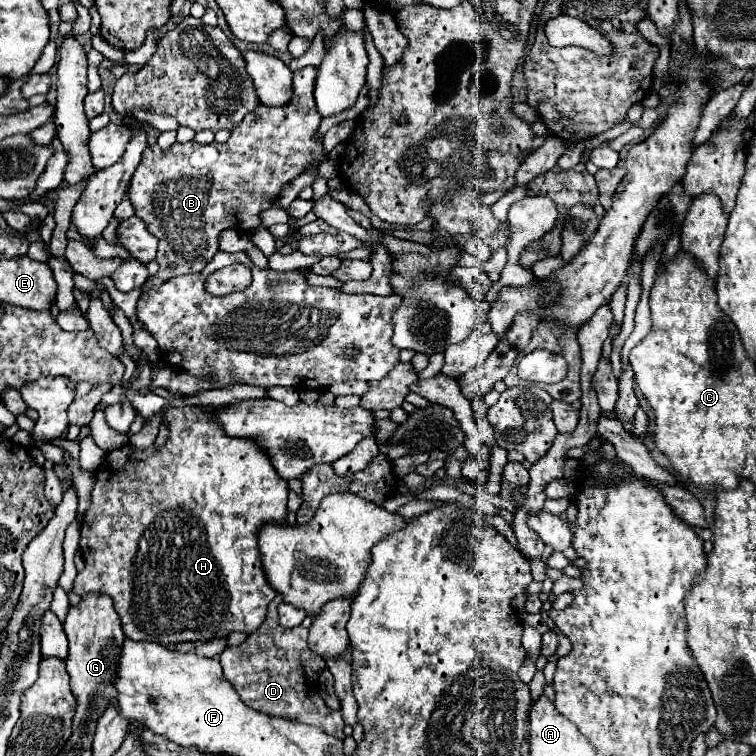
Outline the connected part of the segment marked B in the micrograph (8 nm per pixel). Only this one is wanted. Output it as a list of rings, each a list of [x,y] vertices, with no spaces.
[[[302,67],[294,71],[292,79],[292,99],[280,107],[268,107],[260,103],[252,113],[248,113],[240,125],[232,129],[232,135],[226,143],[212,141],[210,145],[200,145],[196,141],[176,143],[170,151],[160,151],[160,147],[148,147],[142,155],[138,169],[132,175],[128,197],[136,209],[136,215],[148,225],[148,231],[160,239],[158,257],[160,271],[150,277],[142,291],[164,285],[168,279],[184,273],[198,273],[212,257],[218,253],[218,241],[222,231],[240,229],[244,233],[262,227],[260,213],[270,209],[280,197],[280,191],[286,183],[304,173],[310,161],[322,161],[322,145],[316,141],[316,131],[320,125],[320,115],[314,105],[314,83],[318,67]]]

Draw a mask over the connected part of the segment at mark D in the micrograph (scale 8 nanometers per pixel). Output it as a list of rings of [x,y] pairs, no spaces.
[[[278,593],[270,601],[268,615],[264,623],[258,627],[256,635],[248,635],[248,639],[242,645],[226,647],[220,653],[224,677],[234,685],[236,693],[240,695],[246,707],[266,715],[294,719],[306,725],[320,725],[328,735],[344,739],[344,721],[340,711],[328,709],[322,697],[318,695],[318,673],[326,667],[326,661],[308,651],[308,629],[280,627],[276,611],[280,603],[282,595]]]

